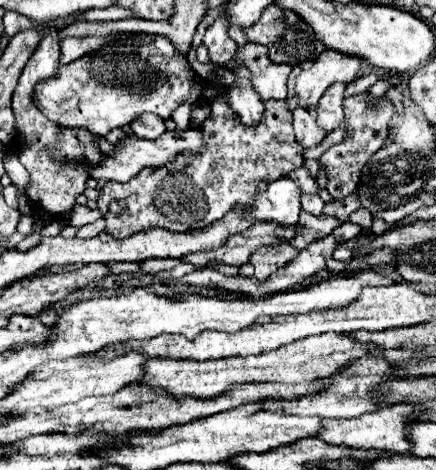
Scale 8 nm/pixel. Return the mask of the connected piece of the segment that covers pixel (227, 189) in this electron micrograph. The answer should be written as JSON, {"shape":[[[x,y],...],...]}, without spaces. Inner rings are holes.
{"shape":[[[216,98],[200,132],[204,136],[204,148],[198,154],[176,156],[164,168],[144,168],[144,172],[126,184],[104,184],[98,196],[98,210],[112,238],[122,240],[148,228],[166,228],[170,232],[206,228],[238,204],[252,206],[256,196],[262,194],[272,180],[288,176],[290,170],[304,164],[304,148],[296,144],[292,112],[284,100],[268,100],[260,124],[250,128],[240,122],[224,98]],[[112,200],[126,200],[126,210],[122,214],[108,212]]]}

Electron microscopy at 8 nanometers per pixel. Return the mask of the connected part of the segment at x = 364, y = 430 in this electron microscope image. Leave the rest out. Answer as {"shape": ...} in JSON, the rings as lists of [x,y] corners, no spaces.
{"shape":[[[396,404],[396,408],[378,408],[374,412],[366,412],[358,418],[344,418],[344,420],[332,420],[332,418],[324,418],[320,420],[320,432],[316,434],[316,438],[320,438],[326,444],[332,446],[348,446],[348,448],[364,448],[364,450],[386,450],[386,452],[408,452],[408,440],[406,440],[406,432],[410,428],[410,420],[408,420],[408,412],[412,412],[412,408],[408,408],[406,404]]]}

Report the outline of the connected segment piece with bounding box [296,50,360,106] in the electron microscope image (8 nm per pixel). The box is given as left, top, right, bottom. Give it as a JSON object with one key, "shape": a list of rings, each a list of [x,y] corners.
{"shape":[[[324,50],[296,80],[300,106],[314,106],[332,82],[352,82],[360,70],[360,58],[336,50]]]}

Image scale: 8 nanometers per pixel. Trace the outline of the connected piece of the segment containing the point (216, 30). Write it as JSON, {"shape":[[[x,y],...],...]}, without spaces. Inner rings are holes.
{"shape":[[[218,16],[216,22],[206,30],[202,44],[208,48],[208,58],[210,62],[218,66],[226,66],[230,58],[236,54],[238,46],[236,42],[228,36],[228,16]]]}

